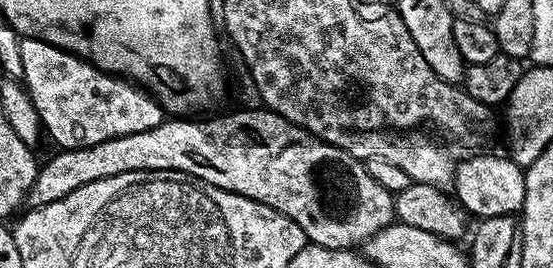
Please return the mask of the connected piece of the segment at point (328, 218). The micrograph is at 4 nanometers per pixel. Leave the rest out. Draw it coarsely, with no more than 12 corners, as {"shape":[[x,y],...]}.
{"shape":[[270,108],[63,148],[24,204],[176,170],[311,244],[395,223],[365,163]]}

